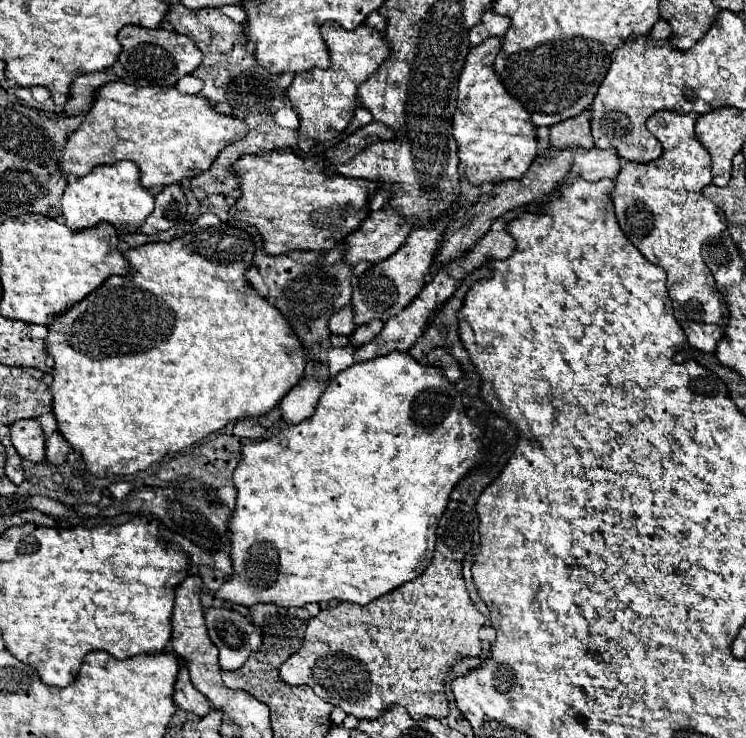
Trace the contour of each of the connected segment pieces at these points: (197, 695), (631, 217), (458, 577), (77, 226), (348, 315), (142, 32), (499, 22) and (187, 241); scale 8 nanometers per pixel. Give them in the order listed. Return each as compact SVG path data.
M180 661L180 671L174 683L174 701L178 707L182 707L184 711L194 711L198 717L210 711L210 701L192 685L184 661Z
M654 113L646 121L646 127L662 143L664 153L650 163L626 161L616 177L612 201L624 235L650 263L664 267L674 317L682 325L690 347L702 353L714 353L726 333L730 313L700 249L706 239L722 235L728 225L722 209L702 195L702 189L712 183L712 177L710 155L694 135L696 119L698 115L694 113Z
M450 499L436 529L437 541L430 565L416 579L374 599L368 605L340 601L320 611L306 623L306 635L300 651L288 657L280 667L280 677L288 685L308 685L328 703L344 709L358 719L376 719L388 705L402 705L412 719L448 715L444 677L448 667L462 655L480 655L478 631L484 615L472 603L462 577L462 559L472 549L472 515L462 501Z
M118 161L112 165L98 165L86 177L72 177L64 189L62 213L64 223L72 231L94 227L100 221L114 225L118 231L126 229L134 233L150 217L154 209L154 197L140 185L140 171L132 161Z
M348 305L348 307L344 307L342 311L338 311L338 313L330 319L328 327L330 327L332 335L344 335L344 337L352 335L352 331L356 329L356 327L354 327L354 319L352 319L352 307Z
M126 25L118 33L118 41L122 45L118 61L126 69L128 77L132 77L138 83L174 87L180 77L192 73L202 61L202 51L190 37L162 27L146 29L138 25Z
M486 11L482 15L482 21L470 31L470 45L480 45L484 39L490 37L502 37L506 33L508 27L508 19L504 19L502 15L494 15L494 11Z
M200 215L194 223L194 235L186 235L180 239L174 239L172 243L156 241L146 243L136 249L128 249L124 257L130 261L130 273L126 277L110 277L106 279L94 293L90 293L86 299L64 311L54 319L52 325L48 325L46 335L46 349L54 357L54 369L52 369L52 413L58 423L60 435L70 443L74 451L80 453L84 459L86 471L96 477L106 475L132 475L136 471L148 469L152 463L162 461L166 455L174 455L178 451L184 451L192 447L196 441L202 441L214 431L220 431L230 421L238 421L244 417L262 417L268 411L272 411L284 395L292 387L298 385L302 373L306 355L298 347L298 339L290 333L290 325L282 317L282 313L272 307L266 299L258 297L258 293L248 285L244 273L248 265L252 265L254 257L254 243L252 237L236 225L226 225L216 215Z

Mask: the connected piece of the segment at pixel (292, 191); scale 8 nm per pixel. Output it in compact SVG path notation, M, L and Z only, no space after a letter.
M368 123L360 131L348 135L338 147L302 159L290 149L272 151L268 157L244 155L234 163L232 173L240 185L240 199L230 209L230 217L254 225L264 241L264 251L268 255L282 255L290 251L328 251L340 243L350 231L354 231L360 221L368 215L368 191L374 195L374 185L364 179L348 179L342 175L320 173L324 161L346 163L368 143L378 139L390 139L386 125Z

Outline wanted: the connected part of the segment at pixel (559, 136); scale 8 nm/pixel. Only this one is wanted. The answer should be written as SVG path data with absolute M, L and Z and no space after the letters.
M590 109L550 127L550 145L554 149L594 147L592 127L590 127Z

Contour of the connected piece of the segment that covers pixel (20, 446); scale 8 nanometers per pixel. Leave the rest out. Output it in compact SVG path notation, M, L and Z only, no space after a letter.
M38 419L14 421L10 425L10 435L12 435L12 445L16 447L20 457L34 463L44 461L44 435Z

